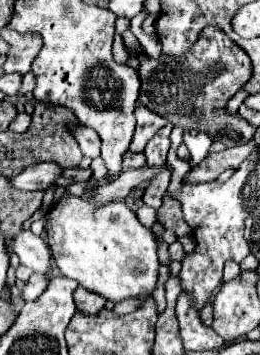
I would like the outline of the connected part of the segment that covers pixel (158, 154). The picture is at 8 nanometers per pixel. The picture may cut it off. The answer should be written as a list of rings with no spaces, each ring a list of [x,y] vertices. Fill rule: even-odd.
[[[155,135],[155,137],[147,143],[147,147],[145,147],[147,165],[149,165],[149,167],[161,167],[161,165],[165,165],[169,147],[171,147],[169,137],[159,137],[159,135]]]

